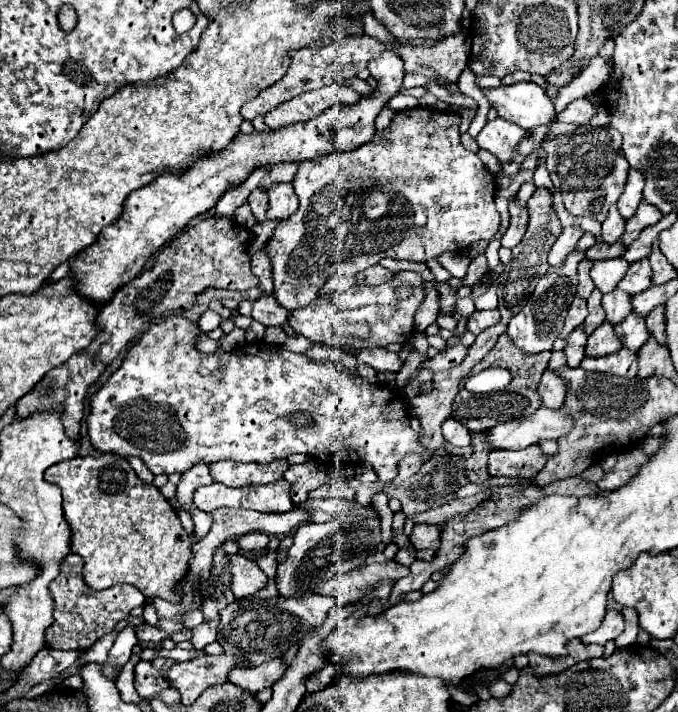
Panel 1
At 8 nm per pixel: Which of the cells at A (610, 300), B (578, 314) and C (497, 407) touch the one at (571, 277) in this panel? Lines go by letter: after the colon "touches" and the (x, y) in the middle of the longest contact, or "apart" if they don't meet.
A: apart
B: touches (565, 316)
C: touches (523, 350)

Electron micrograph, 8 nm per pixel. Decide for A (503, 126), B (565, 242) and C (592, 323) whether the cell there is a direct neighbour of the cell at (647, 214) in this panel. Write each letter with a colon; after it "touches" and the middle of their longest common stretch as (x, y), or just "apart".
A: apart
B: apart
C: apart

